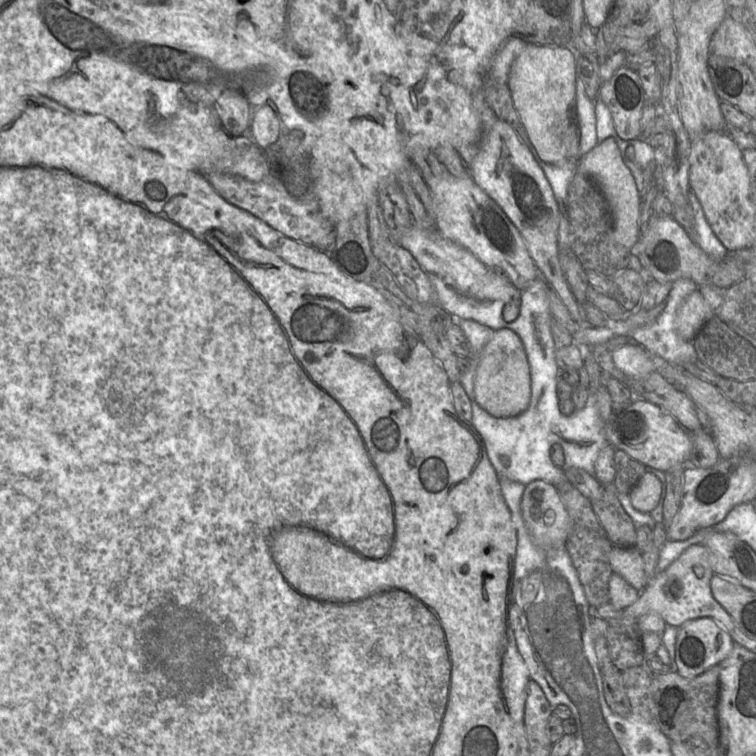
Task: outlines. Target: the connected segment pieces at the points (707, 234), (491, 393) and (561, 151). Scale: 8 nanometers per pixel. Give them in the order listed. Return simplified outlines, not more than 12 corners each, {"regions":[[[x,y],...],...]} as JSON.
{"regions":[[[693,192],[689,202],[695,215],[696,245],[713,260],[730,253],[712,231]],[[512,330],[495,331],[474,377],[478,405],[524,412],[531,373]],[[528,44],[508,86],[540,162],[575,157],[576,52]]]}

